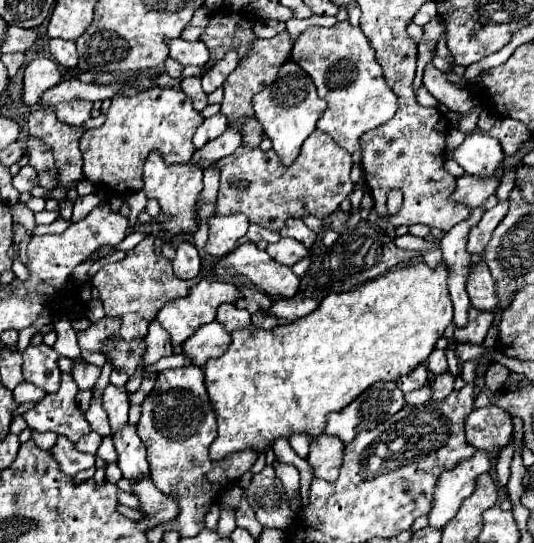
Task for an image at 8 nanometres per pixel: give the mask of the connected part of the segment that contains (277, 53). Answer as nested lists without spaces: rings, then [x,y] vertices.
[[[280,32],[280,34],[276,34],[274,38],[268,38],[268,40],[260,38],[260,40],[254,42],[252,54],[248,58],[240,60],[236,70],[224,82],[224,86],[222,86],[224,88],[224,100],[222,100],[220,112],[226,116],[228,124],[234,124],[236,120],[246,118],[246,124],[242,126],[242,146],[248,146],[248,148],[258,148],[260,146],[260,142],[264,138],[264,130],[262,130],[260,122],[254,118],[250,100],[252,100],[254,94],[258,94],[260,90],[264,90],[266,86],[270,86],[276,80],[278,68],[284,64],[290,50],[292,50],[292,40],[290,40],[288,32]]]

